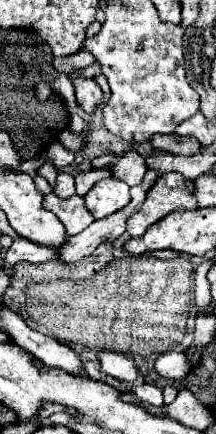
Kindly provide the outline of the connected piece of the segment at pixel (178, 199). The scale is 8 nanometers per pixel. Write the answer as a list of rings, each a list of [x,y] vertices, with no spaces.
[[[179,172],[161,174],[155,180],[153,188],[147,192],[139,212],[127,220],[127,232],[135,238],[135,236],[141,236],[147,230],[147,226],[159,222],[173,210],[179,210],[179,208],[195,210],[197,198],[195,198],[193,186],[195,182],[187,180]]]

